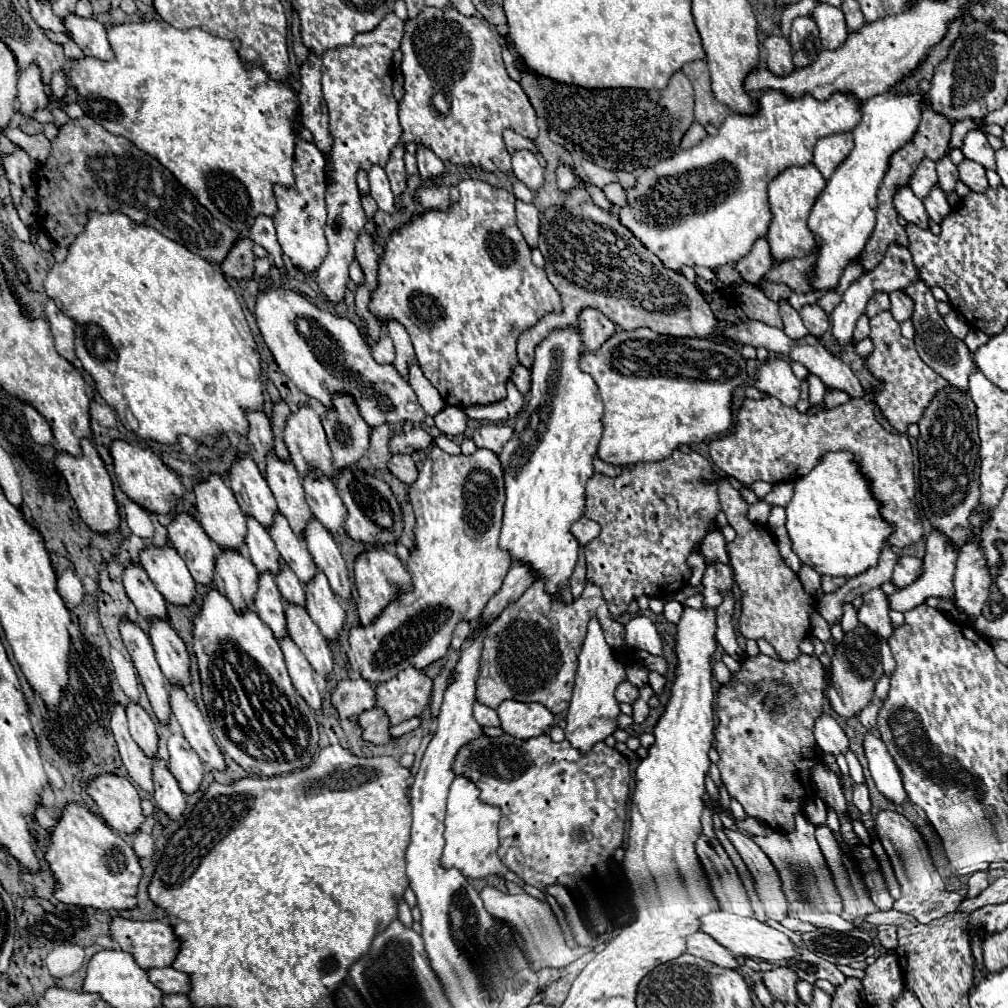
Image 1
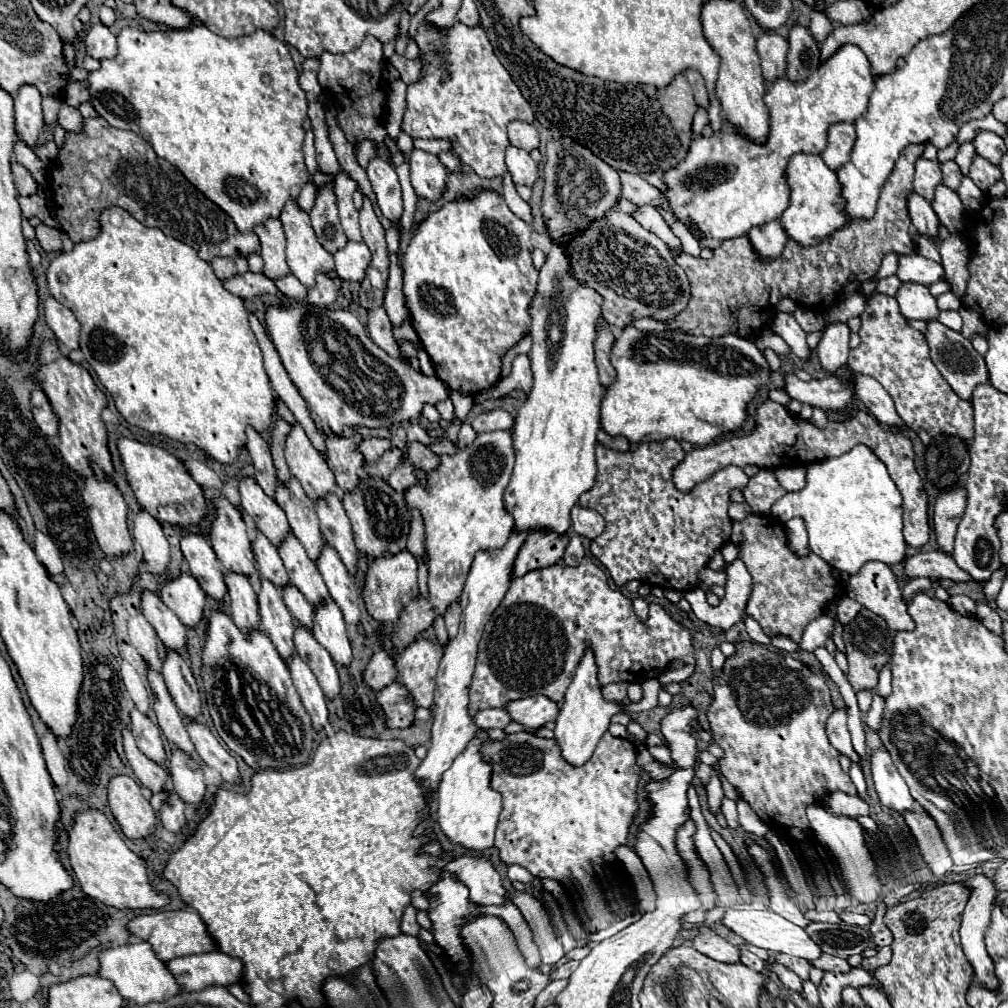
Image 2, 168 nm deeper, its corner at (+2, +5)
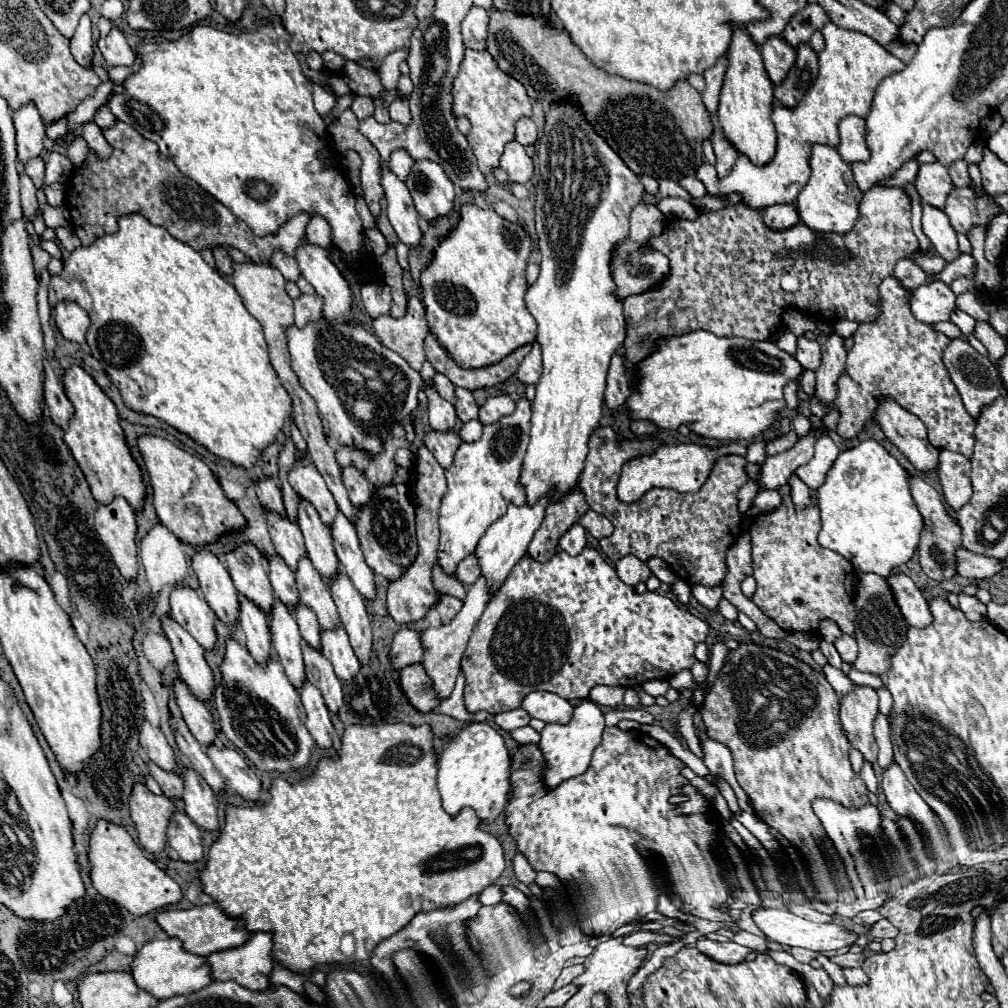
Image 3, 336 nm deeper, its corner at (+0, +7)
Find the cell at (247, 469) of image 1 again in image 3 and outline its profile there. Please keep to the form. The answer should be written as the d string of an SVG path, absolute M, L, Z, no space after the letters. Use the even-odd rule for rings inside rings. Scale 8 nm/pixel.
M264 508L262 514L266 516L266 526L272 536L272 544L276 548L276 552L284 558L284 562L292 570L296 570L300 556L306 554L304 538L302 538L298 524L294 520L290 520L288 516L282 516L270 508Z

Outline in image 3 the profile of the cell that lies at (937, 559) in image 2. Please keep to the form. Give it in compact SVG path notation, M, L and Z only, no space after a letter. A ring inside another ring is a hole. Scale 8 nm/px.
M966 548L956 550L956 574L958 576L984 580L984 578L992 578L1002 568L1004 568L1004 562L1000 560L988 560L988 556L976 556L968 552Z

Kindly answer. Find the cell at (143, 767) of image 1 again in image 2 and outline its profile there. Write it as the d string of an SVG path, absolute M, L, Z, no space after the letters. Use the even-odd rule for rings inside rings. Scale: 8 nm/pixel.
M124 730L124 750L126 750L128 762L130 762L132 770L134 770L134 774L138 776L138 780L140 780L144 786L148 786L154 794L160 792L160 790L164 788L166 780L168 780L168 772L166 772L164 766L152 762L150 758L146 758L146 756L138 750L138 746L136 746L134 736L132 736L130 730Z

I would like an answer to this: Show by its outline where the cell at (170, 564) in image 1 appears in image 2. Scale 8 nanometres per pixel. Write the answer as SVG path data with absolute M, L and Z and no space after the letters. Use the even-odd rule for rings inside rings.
M182 572L180 578L162 584L160 598L188 628L198 626L198 622L204 616L202 610L204 610L206 594L200 588L198 580L188 572Z

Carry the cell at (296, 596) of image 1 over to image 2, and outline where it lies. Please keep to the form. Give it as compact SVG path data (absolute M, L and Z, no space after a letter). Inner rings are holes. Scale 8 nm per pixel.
M292 584L284 586L282 596L284 596L284 604L286 604L286 608L288 608L290 614L296 618L298 626L310 630L310 622L314 620L314 606L302 596L300 590L298 590L296 586L292 586Z

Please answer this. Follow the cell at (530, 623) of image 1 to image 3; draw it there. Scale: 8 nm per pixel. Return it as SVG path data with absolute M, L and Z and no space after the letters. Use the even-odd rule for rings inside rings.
M584 548L578 556L560 552L556 554L556 560L550 558L544 564L522 558L516 568L512 568L504 588L488 602L464 650L464 704L470 712L486 710L498 714L520 708L524 696L534 690L554 692L560 698L574 702L588 698L590 690L600 684L632 688L646 680L670 680L680 670L692 668L694 648L698 642L706 640L706 634L708 624L676 606L668 596L648 590L636 594L636 590L624 584L594 548Z

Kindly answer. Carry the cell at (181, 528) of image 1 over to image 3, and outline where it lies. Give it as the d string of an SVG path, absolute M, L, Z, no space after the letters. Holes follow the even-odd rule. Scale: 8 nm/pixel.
M198 548L192 556L192 568L200 580L200 590L216 616L234 624L238 620L238 592L226 566L208 548Z

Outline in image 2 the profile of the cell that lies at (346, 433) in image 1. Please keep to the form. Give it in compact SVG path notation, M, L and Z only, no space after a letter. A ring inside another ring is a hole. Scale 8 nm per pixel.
M356 430L352 436L326 436L326 462L330 466L330 470L336 476L336 484L346 492L346 490L354 490L354 486L358 486L360 478L358 478L358 470L364 466L362 454L356 452L356 446L362 442L362 434Z

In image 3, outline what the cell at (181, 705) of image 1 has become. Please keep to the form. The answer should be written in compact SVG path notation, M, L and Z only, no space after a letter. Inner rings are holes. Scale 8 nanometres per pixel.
M210 744L206 748L208 758L214 762L220 776L226 784L246 800L258 800L260 796L260 780L248 766L246 758L232 748L224 748L222 744Z

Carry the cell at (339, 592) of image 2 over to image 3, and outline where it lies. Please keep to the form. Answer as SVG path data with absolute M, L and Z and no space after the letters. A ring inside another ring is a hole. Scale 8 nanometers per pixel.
M338 572L332 578L330 592L338 606L340 622L344 624L344 630L350 636L350 644L358 660L368 662L370 648L372 648L372 632L370 632L370 618L362 594L354 588L354 584L344 572Z

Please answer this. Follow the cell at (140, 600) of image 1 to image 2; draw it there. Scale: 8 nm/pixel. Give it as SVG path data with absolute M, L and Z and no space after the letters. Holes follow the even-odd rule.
M144 592L142 612L144 612L146 620L154 626L158 638L164 642L164 646L168 650L174 650L178 654L186 652L186 644L188 644L186 626L154 592Z

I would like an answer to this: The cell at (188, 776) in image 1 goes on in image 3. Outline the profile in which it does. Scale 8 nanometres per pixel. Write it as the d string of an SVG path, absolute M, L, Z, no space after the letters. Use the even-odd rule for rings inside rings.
M184 768L182 770L184 780L184 794L182 800L186 804L186 814L194 820L194 824L202 830L216 830L218 828L218 816L216 816L216 796L212 788L206 784L206 780L194 770Z

